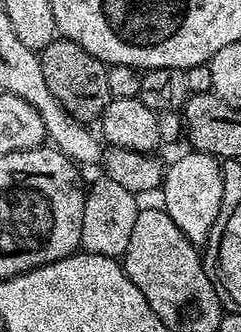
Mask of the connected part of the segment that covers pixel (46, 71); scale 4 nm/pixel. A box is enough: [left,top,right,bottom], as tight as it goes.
[38,38,113,121]

